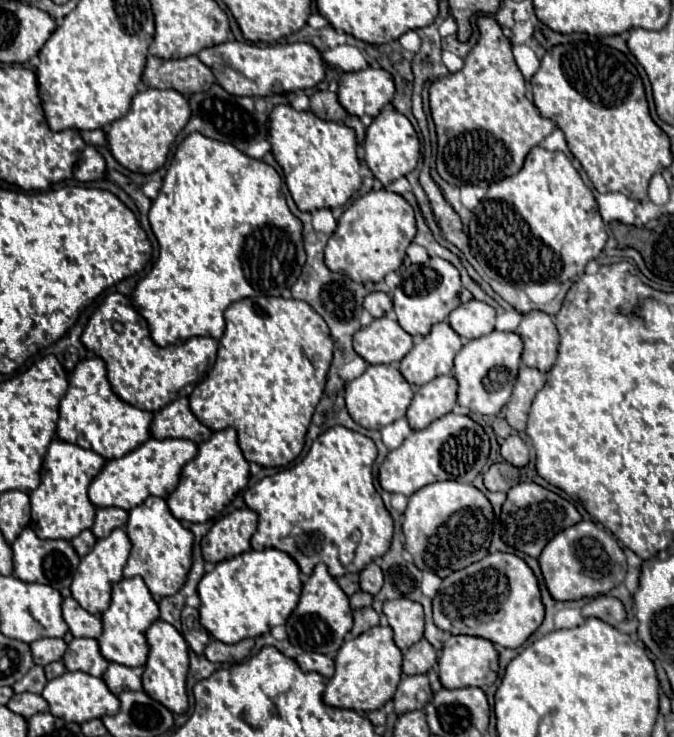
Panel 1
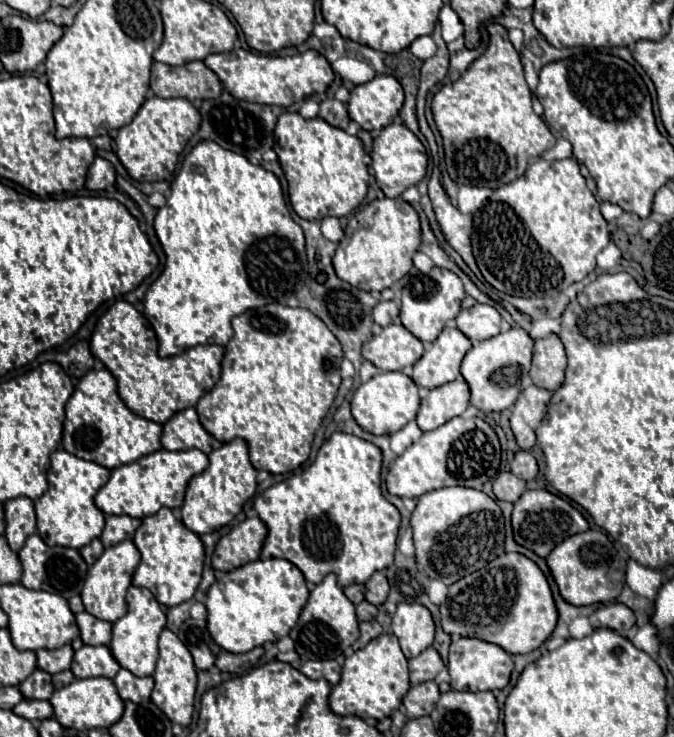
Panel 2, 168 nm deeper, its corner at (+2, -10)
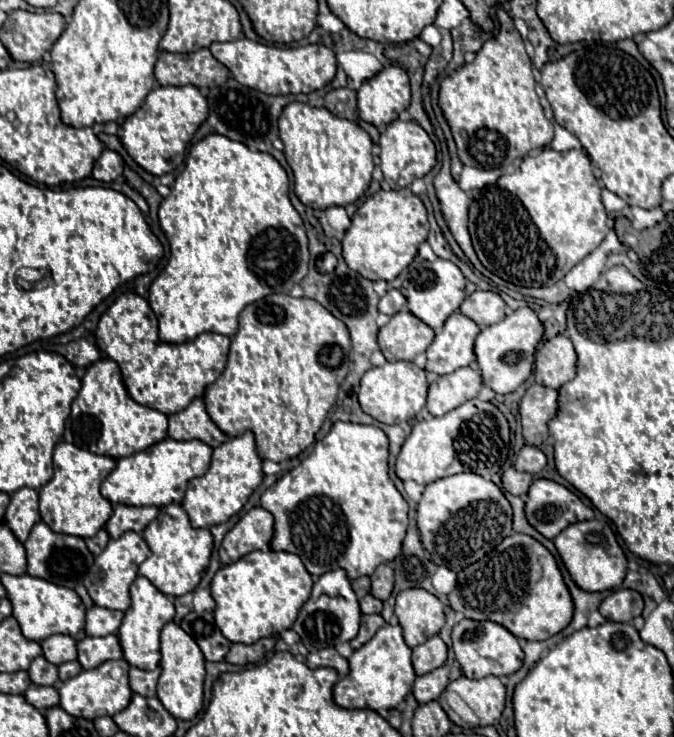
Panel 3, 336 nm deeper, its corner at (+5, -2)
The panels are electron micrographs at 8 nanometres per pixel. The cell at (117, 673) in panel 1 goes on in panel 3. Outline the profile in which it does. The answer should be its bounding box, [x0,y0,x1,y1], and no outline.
[129,668,161,696]

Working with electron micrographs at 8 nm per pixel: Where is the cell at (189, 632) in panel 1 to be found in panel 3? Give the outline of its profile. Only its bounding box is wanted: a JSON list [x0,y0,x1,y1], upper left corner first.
[181,612,229,662]

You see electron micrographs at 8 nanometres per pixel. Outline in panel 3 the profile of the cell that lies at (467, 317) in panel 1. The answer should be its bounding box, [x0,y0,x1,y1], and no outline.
[459,290,505,328]

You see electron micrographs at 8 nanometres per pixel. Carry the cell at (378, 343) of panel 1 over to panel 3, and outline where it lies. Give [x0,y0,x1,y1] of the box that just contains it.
[379,312,433,362]

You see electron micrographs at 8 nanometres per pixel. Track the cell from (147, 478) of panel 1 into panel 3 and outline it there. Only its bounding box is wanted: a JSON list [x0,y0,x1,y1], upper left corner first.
[101,440,211,506]

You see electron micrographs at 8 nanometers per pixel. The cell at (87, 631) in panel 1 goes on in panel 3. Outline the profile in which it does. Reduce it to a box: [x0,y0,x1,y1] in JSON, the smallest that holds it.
[85,606,123,636]

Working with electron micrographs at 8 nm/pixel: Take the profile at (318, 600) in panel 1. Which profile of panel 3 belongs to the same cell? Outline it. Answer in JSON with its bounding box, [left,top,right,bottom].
[291,568,361,652]

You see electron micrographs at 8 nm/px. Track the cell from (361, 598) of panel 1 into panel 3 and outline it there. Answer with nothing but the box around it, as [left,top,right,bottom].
[359,594,383,614]

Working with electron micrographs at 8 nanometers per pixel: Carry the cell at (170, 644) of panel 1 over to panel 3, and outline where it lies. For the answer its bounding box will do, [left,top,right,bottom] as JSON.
[157,622,205,720]

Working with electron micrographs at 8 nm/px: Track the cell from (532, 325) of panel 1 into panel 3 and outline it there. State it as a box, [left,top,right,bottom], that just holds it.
[535,334,577,388]

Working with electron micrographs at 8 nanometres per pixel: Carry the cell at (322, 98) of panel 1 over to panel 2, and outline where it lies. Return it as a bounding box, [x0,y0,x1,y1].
[320,98,350,130]

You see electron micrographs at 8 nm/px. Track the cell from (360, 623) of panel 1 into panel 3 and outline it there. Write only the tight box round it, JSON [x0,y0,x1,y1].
[349,614,385,648]

